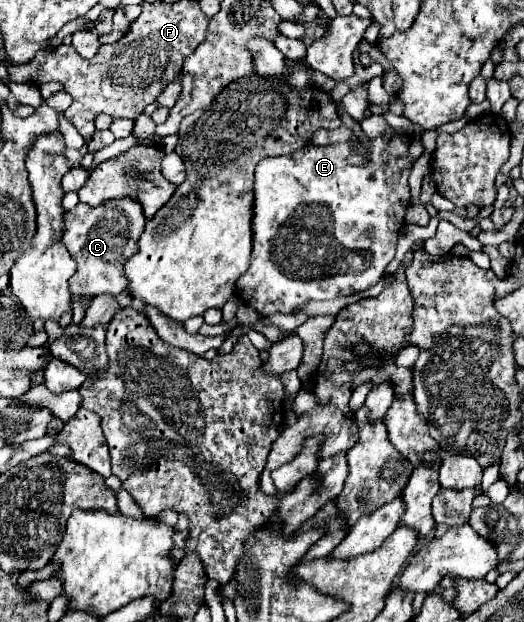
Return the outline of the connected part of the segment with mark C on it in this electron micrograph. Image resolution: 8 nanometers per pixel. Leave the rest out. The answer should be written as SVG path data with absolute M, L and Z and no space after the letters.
M131 198L105 200L99 206L89 206L79 202L73 210L65 214L65 236L63 244L77 262L77 272L69 280L71 296L97 296L113 294L117 296L127 288L125 262L137 252L137 242L145 228L143 208Z

